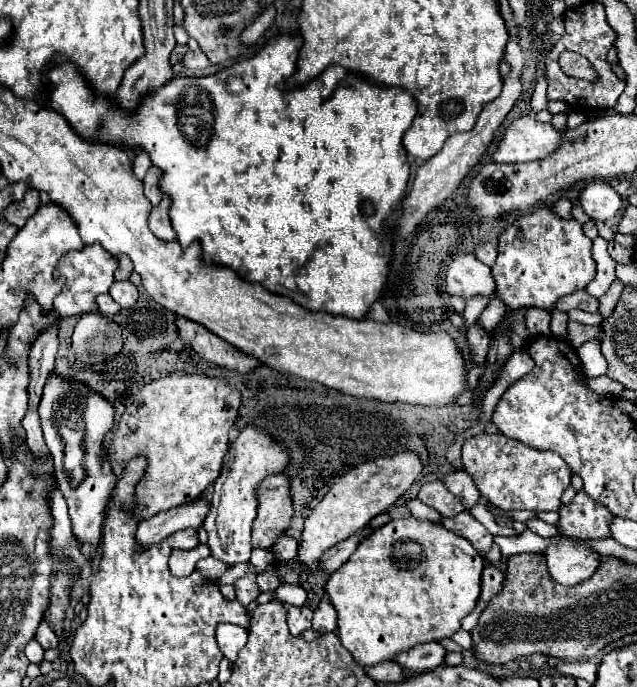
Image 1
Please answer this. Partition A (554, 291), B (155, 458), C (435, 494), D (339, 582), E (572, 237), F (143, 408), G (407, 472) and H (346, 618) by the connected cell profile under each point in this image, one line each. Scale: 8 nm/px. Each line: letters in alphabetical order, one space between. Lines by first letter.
A E
B F
C
D H
G

